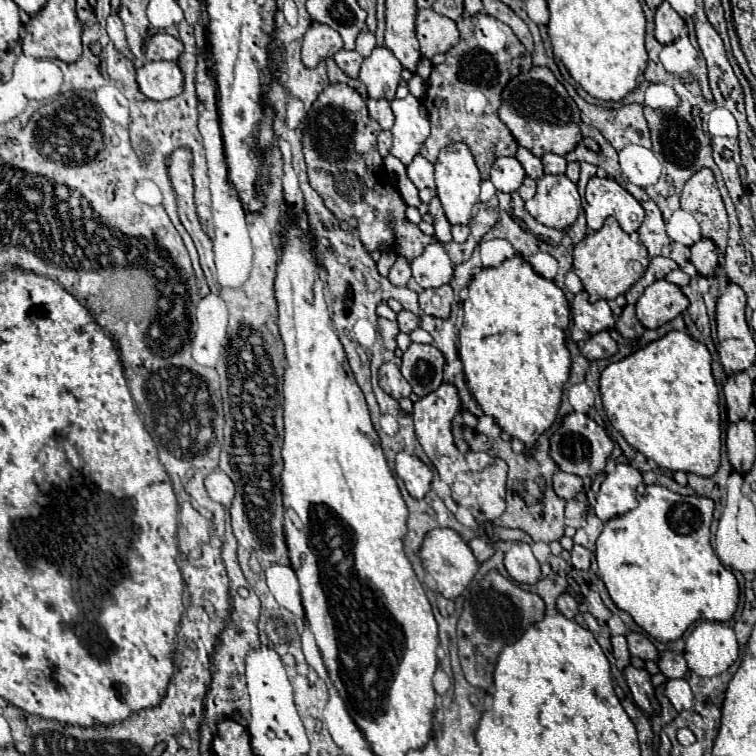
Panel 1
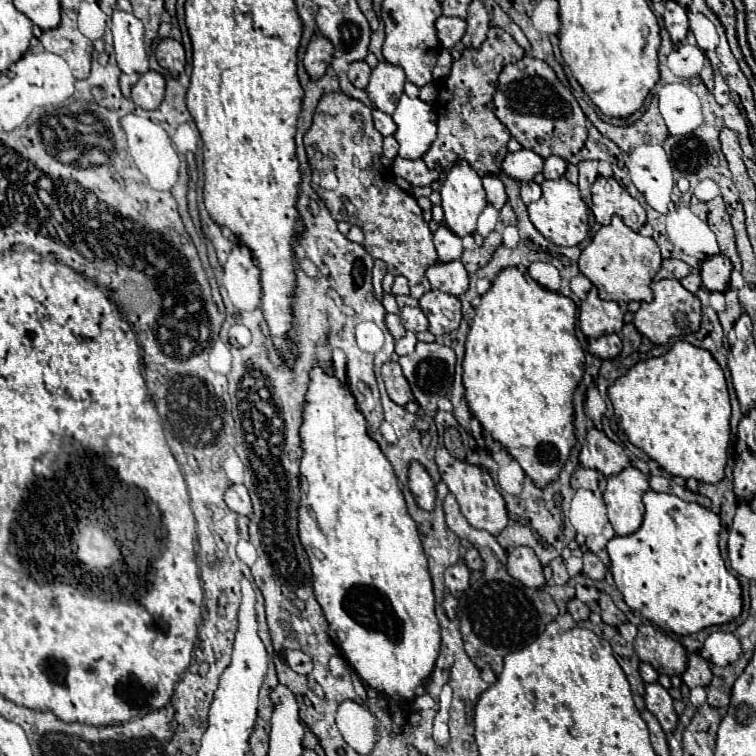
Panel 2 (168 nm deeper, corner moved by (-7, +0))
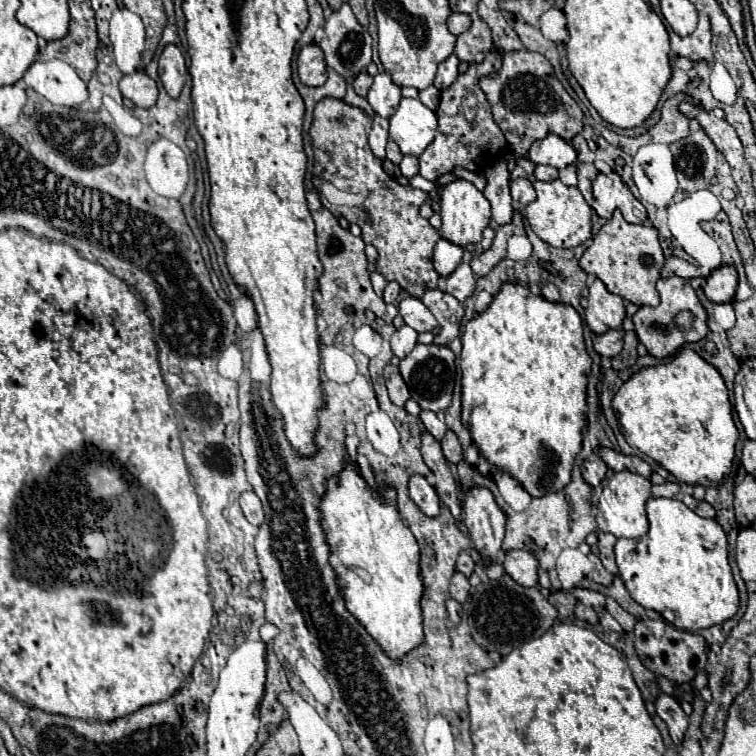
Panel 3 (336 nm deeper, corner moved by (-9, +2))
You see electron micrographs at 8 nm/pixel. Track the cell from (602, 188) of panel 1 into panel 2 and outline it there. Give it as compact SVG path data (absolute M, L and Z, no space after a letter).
M597 177L597 181L591 187L591 193L593 193L593 215L597 223L609 225L613 215L621 215L627 227L631 229L643 227L645 209L615 179Z

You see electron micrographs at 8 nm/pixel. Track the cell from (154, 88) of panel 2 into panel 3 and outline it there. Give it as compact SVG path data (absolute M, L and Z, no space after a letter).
M143 71L123 75L123 79L119 81L119 91L123 97L131 99L135 107L153 107L157 101L157 85Z

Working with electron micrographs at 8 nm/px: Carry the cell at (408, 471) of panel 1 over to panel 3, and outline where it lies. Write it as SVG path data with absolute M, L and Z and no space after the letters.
M413 475L409 479L409 497L421 509L423 515L427 515L427 517L439 515L439 497L437 497L435 489L427 483L425 477Z

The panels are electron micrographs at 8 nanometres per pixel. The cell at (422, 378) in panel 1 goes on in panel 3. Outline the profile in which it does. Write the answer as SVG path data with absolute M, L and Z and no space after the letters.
M417 343L415 349L401 359L399 363L401 377L405 379L411 397L419 403L421 409L429 411L445 411L451 405L451 395L455 387L455 355L449 347L439 347L439 345L423 345Z

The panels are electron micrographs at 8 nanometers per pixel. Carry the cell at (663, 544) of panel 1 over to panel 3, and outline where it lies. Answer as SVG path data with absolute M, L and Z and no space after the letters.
M655 499L647 501L649 515L649 531L639 539L619 539L615 545L619 575L631 593L631 597L657 613L661 617L683 631L697 631L711 625L719 625L731 619L739 607L737 585L729 567L727 535L715 519L703 519L693 513L687 505L675 499Z

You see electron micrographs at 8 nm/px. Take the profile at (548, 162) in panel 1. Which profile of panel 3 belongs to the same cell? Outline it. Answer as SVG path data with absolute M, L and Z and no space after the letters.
M537 165L535 167L535 177L539 181L553 181L553 179L557 179L557 169L549 167L549 165Z

